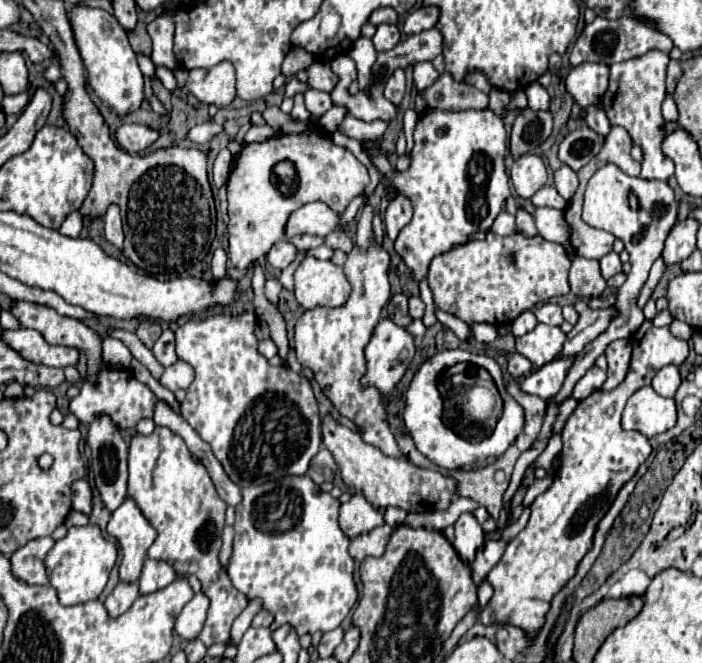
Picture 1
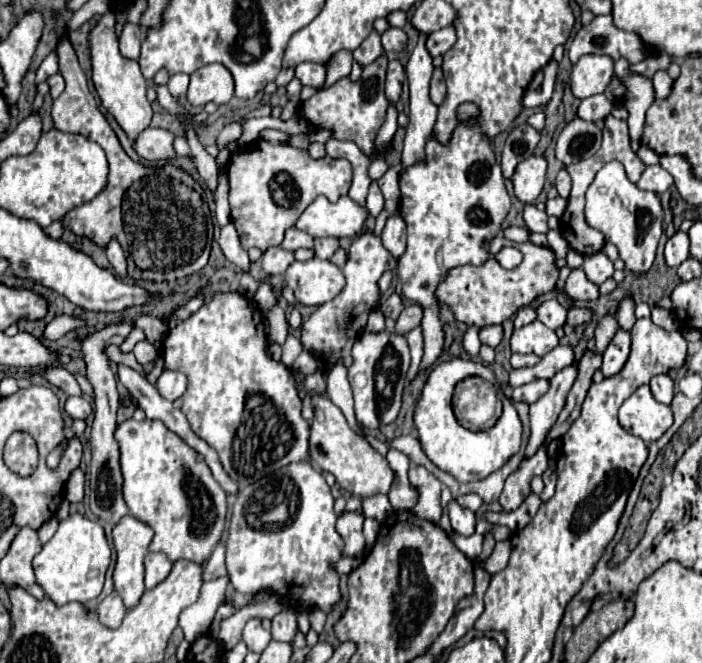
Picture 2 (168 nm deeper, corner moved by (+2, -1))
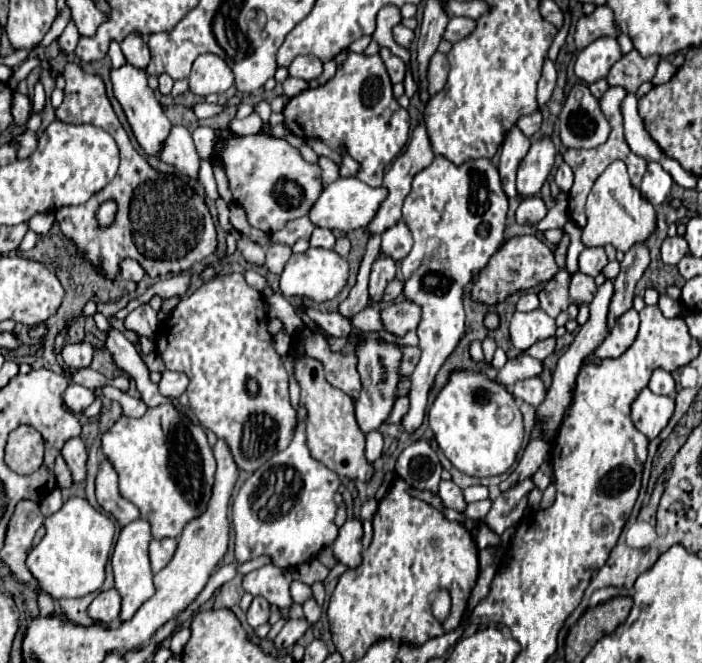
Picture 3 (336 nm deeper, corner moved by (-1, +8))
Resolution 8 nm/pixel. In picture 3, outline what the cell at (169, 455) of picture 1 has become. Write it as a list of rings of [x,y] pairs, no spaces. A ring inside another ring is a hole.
[[[159,405],[147,409],[139,419],[123,415],[103,437],[103,455],[113,463],[119,475],[119,491],[125,499],[139,507],[141,517],[151,523],[151,533],[155,539],[177,539],[183,527],[205,513],[207,503],[213,493],[215,477],[215,457],[207,443],[205,431],[201,425],[193,425],[185,415],[179,415],[171,405]]]

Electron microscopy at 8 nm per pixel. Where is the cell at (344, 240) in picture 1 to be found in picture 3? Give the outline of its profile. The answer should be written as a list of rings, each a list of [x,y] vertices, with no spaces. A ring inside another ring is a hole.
[[[315,227],[311,235],[311,247],[321,247],[321,249],[333,249],[335,245],[335,233],[331,229],[321,229]]]

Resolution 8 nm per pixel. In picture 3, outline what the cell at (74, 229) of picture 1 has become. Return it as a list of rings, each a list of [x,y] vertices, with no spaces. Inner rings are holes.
[[[41,213],[41,215],[35,215],[29,219],[29,229],[35,231],[37,235],[47,235],[49,229],[53,227],[53,223],[55,223],[53,213]]]

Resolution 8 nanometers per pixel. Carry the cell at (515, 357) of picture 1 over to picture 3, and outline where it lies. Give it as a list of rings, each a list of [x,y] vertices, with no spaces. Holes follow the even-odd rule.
[[[551,337],[551,339],[543,339],[543,341],[535,343],[535,345],[531,345],[525,353],[535,357],[535,359],[539,359],[539,361],[543,361],[547,355],[553,353],[553,349],[555,349],[555,339]]]

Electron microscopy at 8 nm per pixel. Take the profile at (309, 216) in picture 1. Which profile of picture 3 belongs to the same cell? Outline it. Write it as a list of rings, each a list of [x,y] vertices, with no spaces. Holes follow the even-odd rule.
[[[339,177],[331,185],[327,185],[315,205],[309,211],[309,219],[317,227],[327,227],[327,229],[337,229],[337,231],[353,231],[359,227],[367,227],[371,219],[375,217],[379,203],[387,197],[387,191],[383,187],[367,187],[363,181],[357,177]]]

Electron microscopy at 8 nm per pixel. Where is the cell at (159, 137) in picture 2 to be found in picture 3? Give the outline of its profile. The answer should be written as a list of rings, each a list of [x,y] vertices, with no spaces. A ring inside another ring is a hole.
[[[173,125],[169,137],[163,141],[159,159],[177,167],[181,173],[185,173],[189,177],[197,177],[199,155],[195,151],[191,133],[183,125]]]

